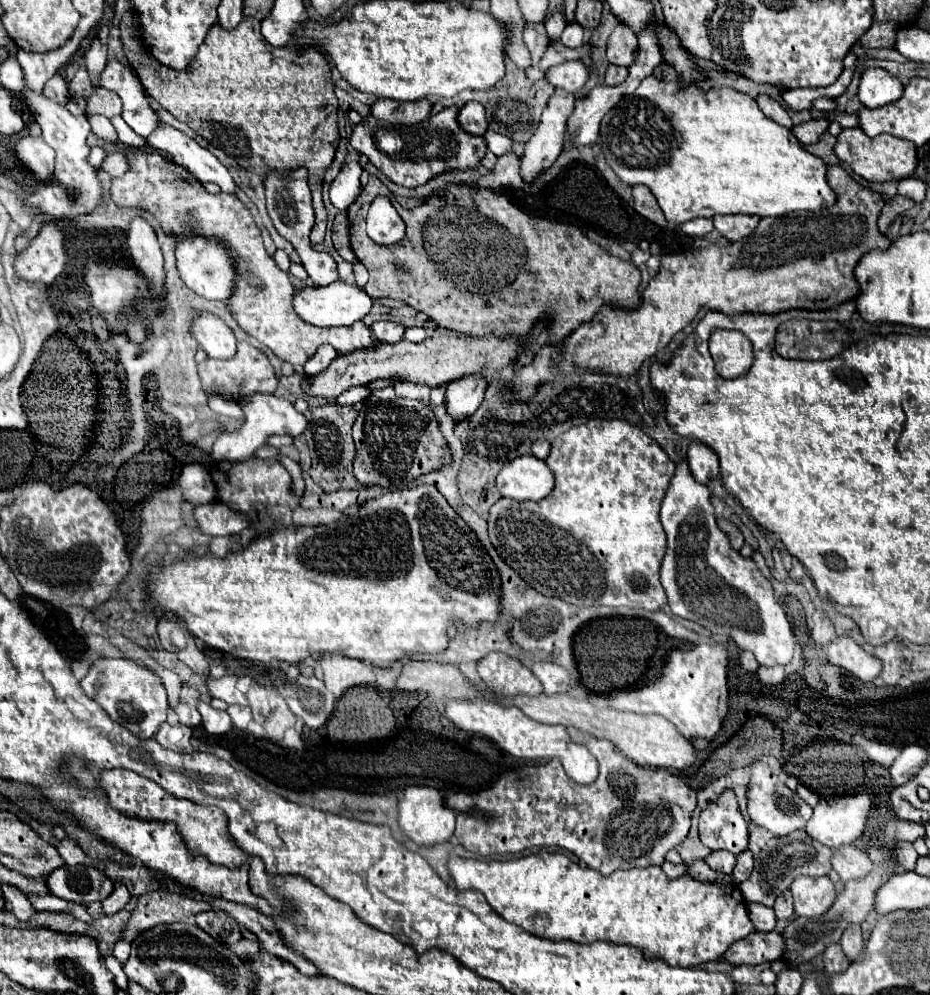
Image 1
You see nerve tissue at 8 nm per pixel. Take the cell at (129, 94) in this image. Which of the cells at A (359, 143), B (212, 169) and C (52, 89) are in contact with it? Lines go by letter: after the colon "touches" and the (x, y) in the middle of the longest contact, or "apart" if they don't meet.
A: apart
B: touches (154, 130)
C: apart

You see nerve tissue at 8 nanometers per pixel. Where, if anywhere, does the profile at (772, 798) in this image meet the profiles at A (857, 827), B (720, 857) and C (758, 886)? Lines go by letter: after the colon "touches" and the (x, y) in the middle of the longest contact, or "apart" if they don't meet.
A: touches (809, 819)
B: apart
C: touches (788, 834)

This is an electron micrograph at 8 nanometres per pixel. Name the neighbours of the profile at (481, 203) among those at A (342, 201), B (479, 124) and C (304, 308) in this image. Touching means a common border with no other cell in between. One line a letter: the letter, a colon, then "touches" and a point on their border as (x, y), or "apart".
A: touches (355, 199)
B: apart
C: touches (368, 295)

